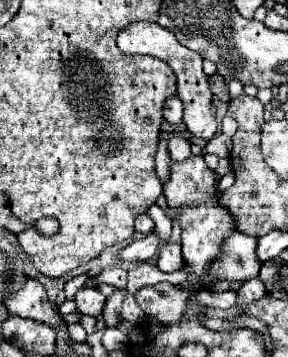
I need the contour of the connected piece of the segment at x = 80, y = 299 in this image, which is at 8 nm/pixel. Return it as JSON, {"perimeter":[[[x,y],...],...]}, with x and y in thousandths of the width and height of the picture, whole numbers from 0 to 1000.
{"perimeter":[[[281,804],[281,810],[260,821],[260,849],[267,849],[267,866],[274,866],[281,877],[302,877],[302,882],[344,882],[344,877],[358,871],[365,826],[344,821],[337,810]]]}

